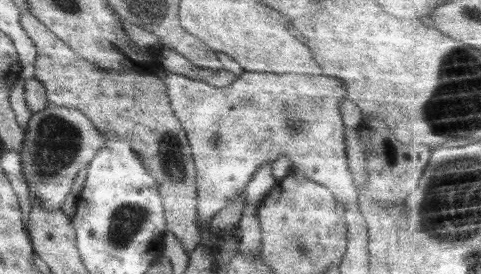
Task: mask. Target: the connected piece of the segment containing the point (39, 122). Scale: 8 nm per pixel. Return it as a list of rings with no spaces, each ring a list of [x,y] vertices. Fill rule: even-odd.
[[[48,102],[45,109],[34,112],[29,119],[19,152],[24,181],[28,184],[31,196],[40,199],[45,208],[61,209],[66,196],[73,191],[74,180],[84,173],[97,151],[105,145],[105,139],[103,132],[75,108]]]

